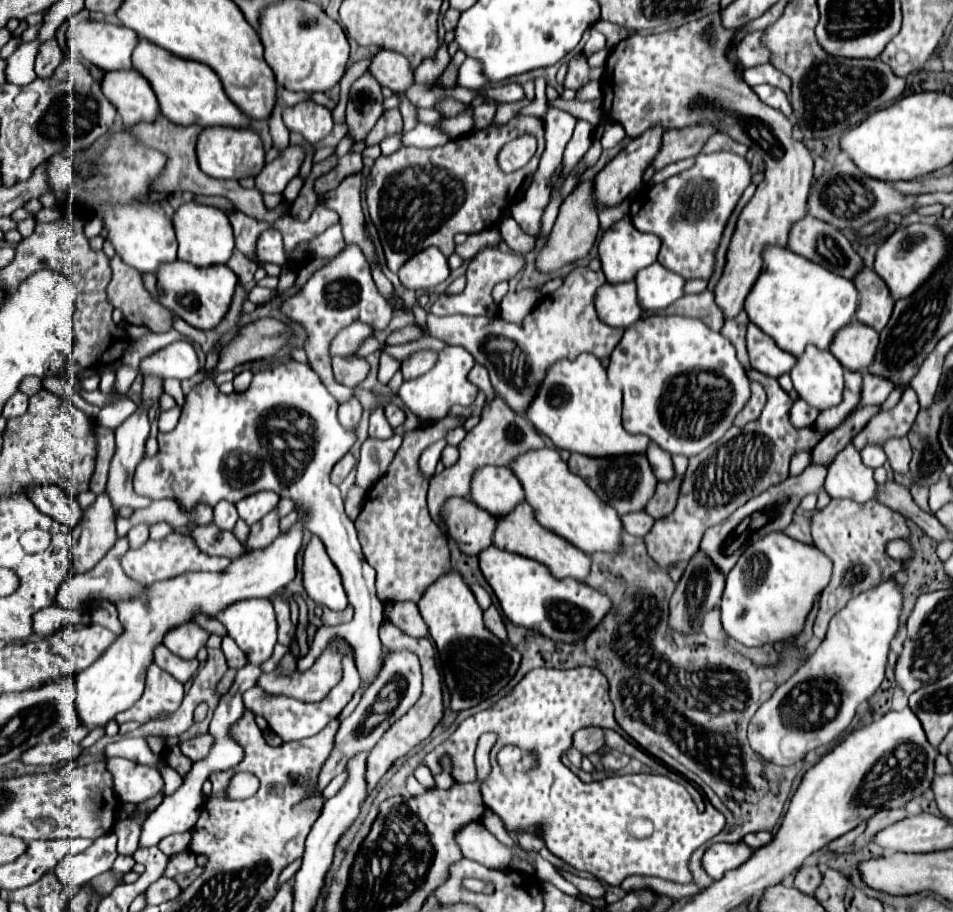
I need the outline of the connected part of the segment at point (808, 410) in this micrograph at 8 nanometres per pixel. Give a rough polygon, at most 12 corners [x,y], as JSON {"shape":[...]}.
{"shape":[[804,399],[792,407],[792,425],[808,427],[818,417],[818,409]]}

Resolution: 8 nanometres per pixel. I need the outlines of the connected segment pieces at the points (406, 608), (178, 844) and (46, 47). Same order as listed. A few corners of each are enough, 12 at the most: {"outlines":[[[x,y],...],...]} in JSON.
{"outlines":[[[414,603],[386,605],[390,621],[410,637],[428,637]],[[190,833],[168,835],[158,843],[158,849],[172,857],[186,851]],[[56,39],[46,41],[36,57],[36,77],[46,79],[62,63]]]}

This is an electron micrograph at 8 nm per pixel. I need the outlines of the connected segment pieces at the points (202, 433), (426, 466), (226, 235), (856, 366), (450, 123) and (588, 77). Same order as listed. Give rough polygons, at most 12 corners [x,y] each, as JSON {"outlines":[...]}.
{"outlines":[[[308,363],[224,395],[206,375],[134,491],[184,511],[292,499],[354,619],[318,629],[380,669],[384,605],[330,471],[356,441]],[[432,443],[420,457],[420,469],[426,477],[434,475],[440,453],[448,443]],[[196,201],[172,217],[178,259],[228,263],[228,215]],[[850,323],[834,335],[830,353],[848,371],[874,361],[878,333]],[[472,107],[468,113],[442,119],[436,127],[450,139],[466,135],[472,127]],[[574,55],[568,61],[566,89],[580,89],[600,79],[602,69],[590,69],[588,55]]]}

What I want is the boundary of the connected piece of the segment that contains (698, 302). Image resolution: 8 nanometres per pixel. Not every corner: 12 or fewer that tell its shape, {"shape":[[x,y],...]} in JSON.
{"shape":[[712,291],[684,295],[664,313],[702,319],[712,331],[724,325]]}

